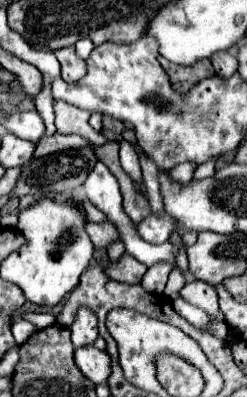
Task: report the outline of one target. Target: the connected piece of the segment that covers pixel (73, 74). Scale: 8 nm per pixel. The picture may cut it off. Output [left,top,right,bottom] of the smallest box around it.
[56,46,84,82]

